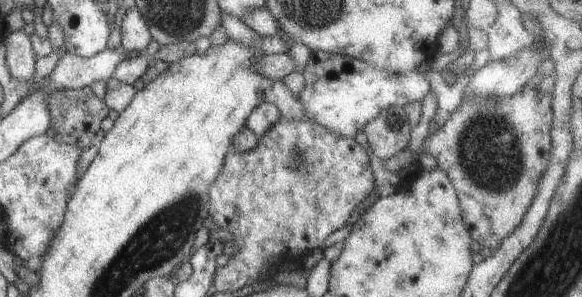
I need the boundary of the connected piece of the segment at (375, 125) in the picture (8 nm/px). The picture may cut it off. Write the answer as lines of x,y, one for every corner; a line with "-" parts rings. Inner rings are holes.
403,107
386,109
363,128
375,156
385,161
408,147
412,125

